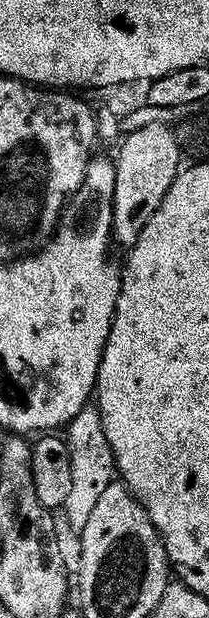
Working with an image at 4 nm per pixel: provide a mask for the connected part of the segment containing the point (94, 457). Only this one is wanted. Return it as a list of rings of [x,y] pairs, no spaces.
[[[95,406],[84,408],[73,423],[68,425],[67,443],[71,462],[73,463],[73,485],[63,505],[63,513],[69,519],[69,524],[77,534],[84,532],[87,518],[91,518],[91,510],[95,510],[96,503],[103,496],[103,490],[115,482],[115,465],[113,451],[107,442],[107,434],[103,430],[101,411]]]

